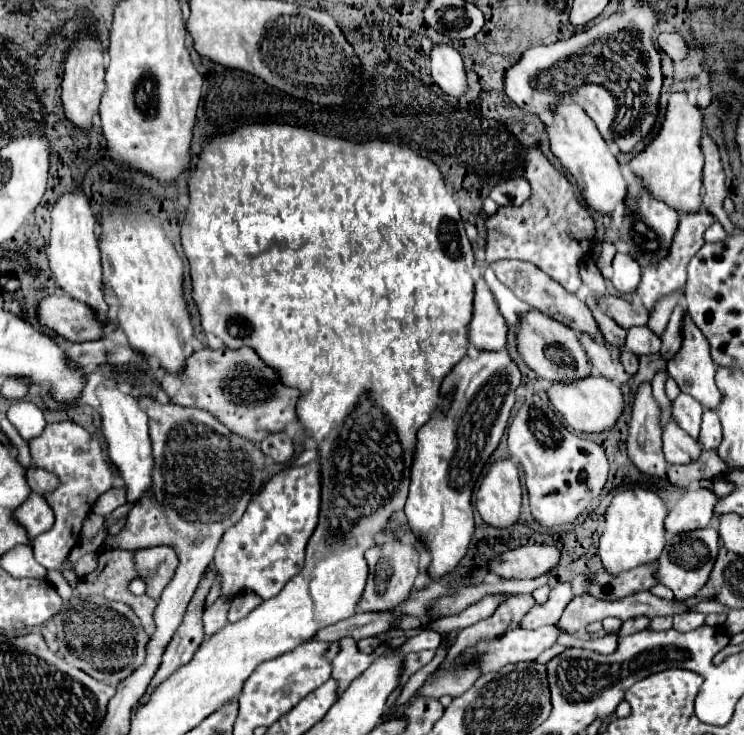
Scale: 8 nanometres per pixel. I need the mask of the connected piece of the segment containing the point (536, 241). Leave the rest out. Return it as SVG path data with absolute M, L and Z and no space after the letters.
M526 147L524 153L524 179L532 187L532 195L528 197L528 203L522 203L520 207L500 207L494 215L486 217L486 261L494 263L500 259L522 259L530 261L536 267L540 267L546 275L550 275L554 281L558 281L566 291L576 293L582 287L582 279L578 273L578 263L586 261L592 253L592 245L596 241L596 221L592 219L588 207L578 201L574 193L574 185L570 183L568 175L560 169L556 169L540 149Z

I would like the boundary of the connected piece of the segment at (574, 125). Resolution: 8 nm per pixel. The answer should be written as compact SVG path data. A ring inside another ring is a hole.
M558 103L552 107L552 123L546 125L550 151L560 159L562 167L576 179L586 203L602 215L612 215L614 207L626 197L626 181L620 173L616 157L606 147L606 141L596 131L596 125L584 115L576 103Z

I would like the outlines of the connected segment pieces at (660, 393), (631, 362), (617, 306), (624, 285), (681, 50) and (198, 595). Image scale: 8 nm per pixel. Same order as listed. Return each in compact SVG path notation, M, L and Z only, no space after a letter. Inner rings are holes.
M656 371L654 379L652 379L652 393L654 393L656 401L658 401L660 407L662 407L662 425L666 425L666 421L668 421L668 417L670 417L670 401L668 401L668 397L666 397L666 393L664 393L664 383L666 383L666 379L668 379L668 373L666 373L666 371Z
M620 351L620 363L622 363L622 367L634 377L636 375L636 371L638 371L638 357L636 355L628 355L626 351Z
M606 295L602 301L606 303L608 313L614 317L614 321L616 321L622 329L646 327L646 325L648 325L650 313L646 311L646 307L636 305L634 301L626 299L626 297L612 297L612 295Z
M616 253L614 261L612 261L612 269L614 269L612 285L624 295L634 293L634 289L640 283L640 265L636 263L636 259L632 259L630 255L624 255L624 253Z
M662 33L658 39L658 47L672 59L672 61L680 61L686 55L686 41L682 35L678 33Z
M206 573L188 605L188 611L184 615L182 625L178 627L178 631L174 633L172 641L168 643L168 647L164 649L162 655L162 663L156 671L156 675L152 677L146 695L140 699L140 703L148 701L148 695L152 695L152 687L158 687L160 683L164 683L164 679L168 679L168 675L172 675L176 669L180 669L182 665L186 665L192 655L196 653L196 649L200 647L202 639L204 639L204 631L202 631L202 605L204 599L212 587L212 579L214 573Z

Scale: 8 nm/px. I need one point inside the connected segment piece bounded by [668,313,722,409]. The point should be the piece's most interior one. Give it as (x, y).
(693, 369)

